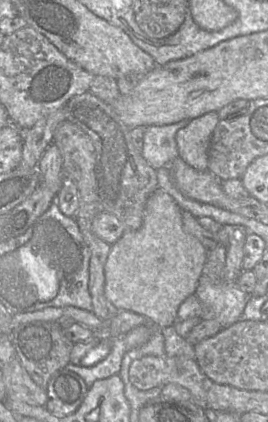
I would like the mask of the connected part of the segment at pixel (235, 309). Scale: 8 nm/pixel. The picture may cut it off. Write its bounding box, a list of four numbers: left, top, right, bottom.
[195,274,250,329]

